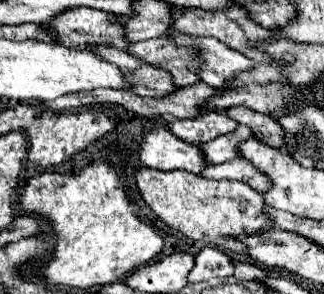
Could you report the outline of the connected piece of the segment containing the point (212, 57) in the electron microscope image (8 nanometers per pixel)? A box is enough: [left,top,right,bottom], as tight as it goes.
[175,38,255,86]

